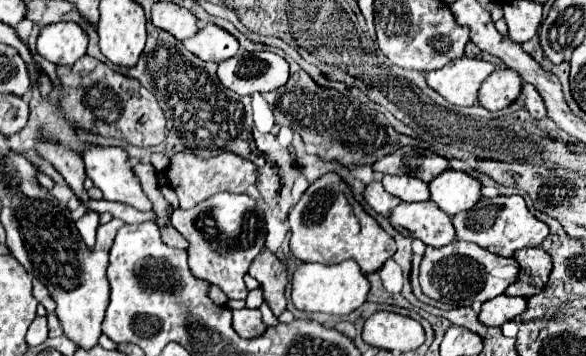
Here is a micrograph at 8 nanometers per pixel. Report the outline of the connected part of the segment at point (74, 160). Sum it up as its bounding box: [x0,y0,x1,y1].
[36,140,90,212]

